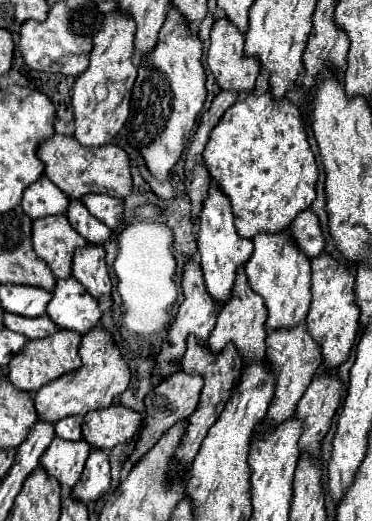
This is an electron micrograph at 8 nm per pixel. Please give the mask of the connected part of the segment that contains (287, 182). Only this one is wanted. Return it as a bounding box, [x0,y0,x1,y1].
[203,91,319,239]

